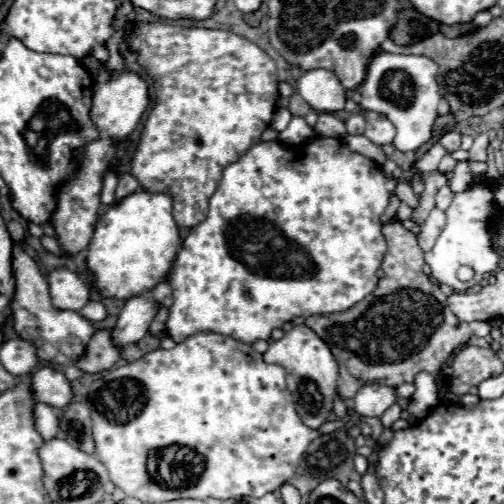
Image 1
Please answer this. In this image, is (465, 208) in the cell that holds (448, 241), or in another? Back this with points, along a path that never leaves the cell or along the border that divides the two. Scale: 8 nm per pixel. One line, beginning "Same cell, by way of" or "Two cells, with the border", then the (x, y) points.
Same cell, by way of (464, 225)

